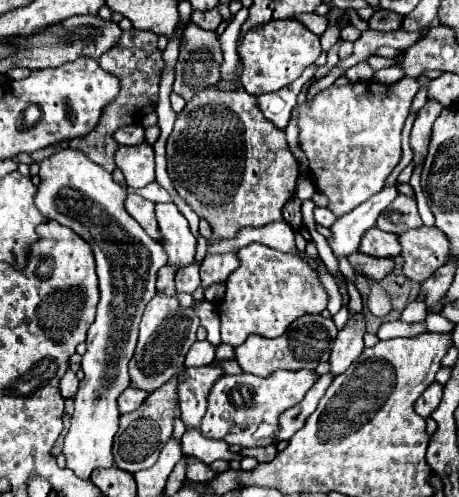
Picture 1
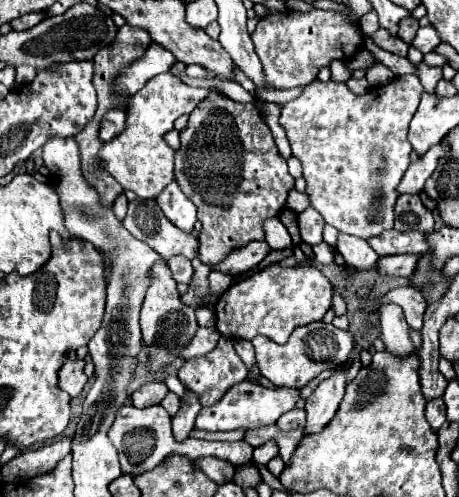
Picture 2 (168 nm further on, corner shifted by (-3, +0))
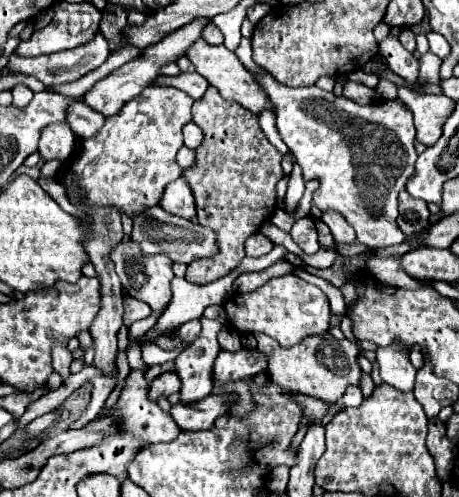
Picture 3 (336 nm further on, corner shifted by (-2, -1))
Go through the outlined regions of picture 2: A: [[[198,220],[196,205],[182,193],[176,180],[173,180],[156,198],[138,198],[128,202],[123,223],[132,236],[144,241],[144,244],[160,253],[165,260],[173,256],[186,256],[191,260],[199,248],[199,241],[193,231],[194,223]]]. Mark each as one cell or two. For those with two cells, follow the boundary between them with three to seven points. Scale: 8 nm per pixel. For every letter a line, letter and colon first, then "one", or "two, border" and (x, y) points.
A: two, border (156, 198), (155, 201), (161, 212), (177, 228), (193, 233)

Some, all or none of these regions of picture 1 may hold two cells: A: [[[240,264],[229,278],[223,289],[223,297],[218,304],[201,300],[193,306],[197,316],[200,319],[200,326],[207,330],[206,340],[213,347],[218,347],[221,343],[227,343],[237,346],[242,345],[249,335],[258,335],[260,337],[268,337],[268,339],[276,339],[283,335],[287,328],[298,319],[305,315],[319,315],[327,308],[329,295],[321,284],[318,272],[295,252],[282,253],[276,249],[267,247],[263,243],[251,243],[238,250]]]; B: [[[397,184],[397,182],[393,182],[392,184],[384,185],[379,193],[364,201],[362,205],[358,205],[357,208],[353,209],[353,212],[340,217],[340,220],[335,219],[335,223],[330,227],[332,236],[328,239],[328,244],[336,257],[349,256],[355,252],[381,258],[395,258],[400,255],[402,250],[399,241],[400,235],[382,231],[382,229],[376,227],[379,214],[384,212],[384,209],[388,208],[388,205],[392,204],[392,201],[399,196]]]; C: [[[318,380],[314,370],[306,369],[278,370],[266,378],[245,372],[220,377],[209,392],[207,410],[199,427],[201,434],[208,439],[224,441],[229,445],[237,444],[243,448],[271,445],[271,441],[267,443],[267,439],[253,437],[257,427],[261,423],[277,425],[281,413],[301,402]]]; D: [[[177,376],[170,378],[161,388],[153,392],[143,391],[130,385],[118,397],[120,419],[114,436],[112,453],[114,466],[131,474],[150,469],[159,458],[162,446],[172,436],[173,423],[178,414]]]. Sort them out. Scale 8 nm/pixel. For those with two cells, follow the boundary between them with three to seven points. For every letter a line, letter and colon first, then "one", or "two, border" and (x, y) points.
A: two, border (217, 304), (215, 310), (219, 319), (219, 337), (222, 342)
B: two, border (375, 226), (371, 226), (362, 235), (358, 251)
C: one
D: two, border (149, 392), (143, 402), (134, 410), (120, 414)

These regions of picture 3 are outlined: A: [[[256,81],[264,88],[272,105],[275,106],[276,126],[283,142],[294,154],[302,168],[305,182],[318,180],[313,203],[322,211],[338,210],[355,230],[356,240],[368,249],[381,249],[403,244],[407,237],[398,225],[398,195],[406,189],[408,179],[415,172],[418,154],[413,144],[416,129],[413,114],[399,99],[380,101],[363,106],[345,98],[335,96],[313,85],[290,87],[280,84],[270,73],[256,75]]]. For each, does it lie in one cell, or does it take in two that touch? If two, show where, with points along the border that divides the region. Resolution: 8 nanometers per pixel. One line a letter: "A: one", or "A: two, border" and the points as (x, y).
A: one

